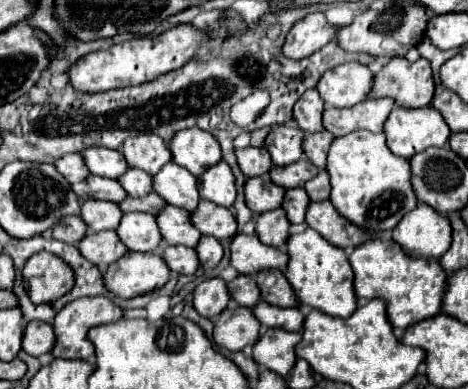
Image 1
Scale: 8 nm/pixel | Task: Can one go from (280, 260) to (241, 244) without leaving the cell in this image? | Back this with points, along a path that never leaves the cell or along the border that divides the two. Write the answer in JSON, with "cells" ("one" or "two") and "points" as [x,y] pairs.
{"cells":"one","points":[[260,254]]}

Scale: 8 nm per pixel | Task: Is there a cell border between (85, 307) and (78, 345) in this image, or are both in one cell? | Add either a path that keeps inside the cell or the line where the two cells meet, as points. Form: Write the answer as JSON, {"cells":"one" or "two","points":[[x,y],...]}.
{"cells":"one","points":[[80,326]]}

